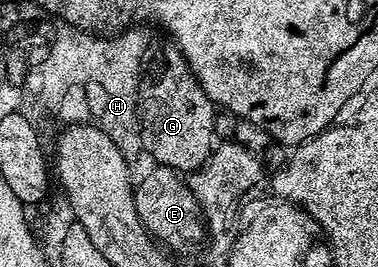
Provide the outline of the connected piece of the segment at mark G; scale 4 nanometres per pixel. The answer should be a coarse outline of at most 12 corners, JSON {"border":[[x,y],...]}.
{"border":[[155,51],[145,145],[181,175],[215,148],[215,106],[185,57]]}

